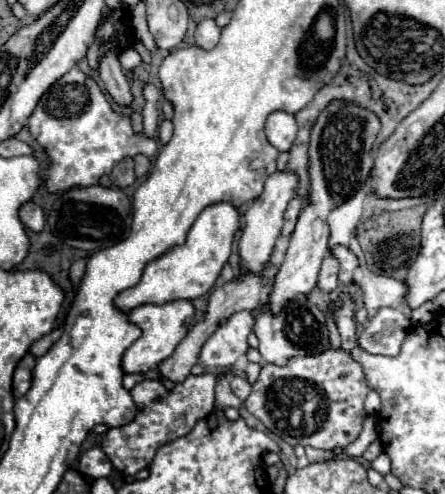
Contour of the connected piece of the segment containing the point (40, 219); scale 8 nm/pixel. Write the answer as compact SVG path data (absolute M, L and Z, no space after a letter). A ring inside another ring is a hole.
M31 200L25 202L19 208L19 218L33 232L41 232L43 226L45 226L45 214L43 214L43 210L35 202L31 202Z

